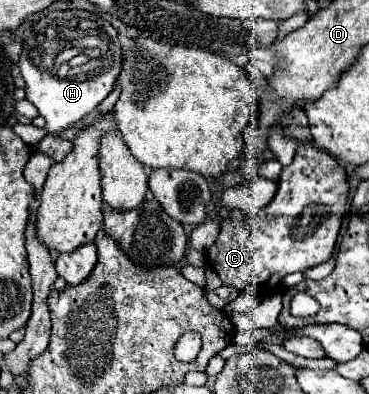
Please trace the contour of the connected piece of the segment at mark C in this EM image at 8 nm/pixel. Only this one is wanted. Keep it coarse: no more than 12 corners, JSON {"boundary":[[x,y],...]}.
{"boundary":[[300,144],[258,216],[206,252],[226,286],[268,296],[332,256],[348,206],[336,158]]}

